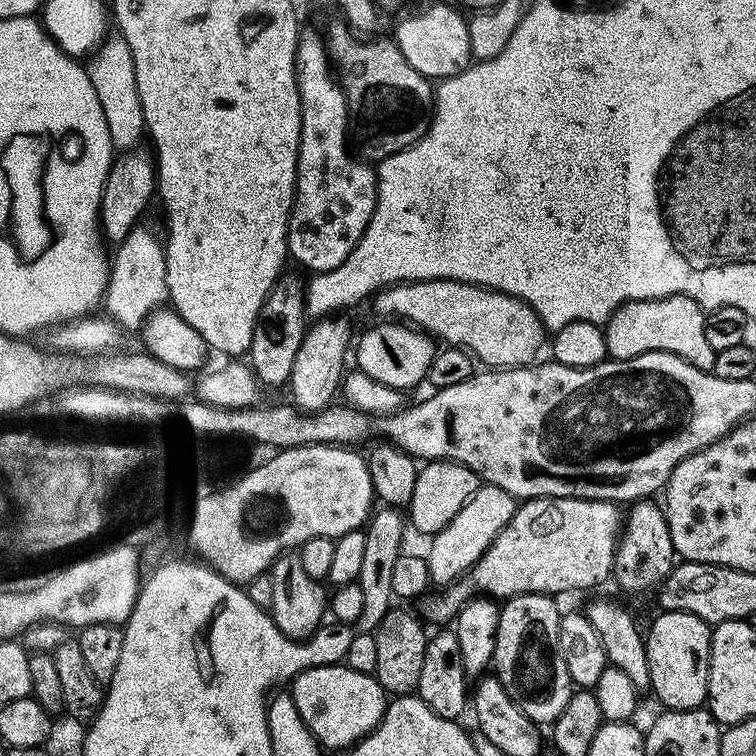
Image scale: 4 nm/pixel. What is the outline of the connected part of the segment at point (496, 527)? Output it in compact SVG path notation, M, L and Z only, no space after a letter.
M482 484L451 522L431 537L430 548L425 555L431 583L445 588L470 572L481 554L489 548L498 533L508 525L517 507L517 499L509 492L493 484Z

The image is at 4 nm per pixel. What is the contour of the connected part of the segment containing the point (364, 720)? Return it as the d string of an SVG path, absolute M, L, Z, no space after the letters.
M347 663L318 664L299 672L291 681L290 695L298 706L298 714L302 714L306 726L325 749L351 748L380 725L386 707L384 687L375 675L354 670Z

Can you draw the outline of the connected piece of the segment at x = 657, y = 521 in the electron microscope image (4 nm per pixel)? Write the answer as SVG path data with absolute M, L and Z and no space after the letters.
M636 502L631 505L632 513L627 513L626 523L622 528L622 539L616 547L613 577L617 584L630 594L644 594L657 591L662 581L673 573L676 555L668 529L668 519L659 507L648 504L652 502Z

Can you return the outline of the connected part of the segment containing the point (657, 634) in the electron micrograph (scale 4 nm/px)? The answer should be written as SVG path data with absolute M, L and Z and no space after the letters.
M661 611L660 617L652 624L652 629L646 632L646 658L650 662L651 695L656 695L664 703L665 709L674 711L690 711L701 707L708 699L708 659L712 649L712 634L710 625L702 618L692 613Z

